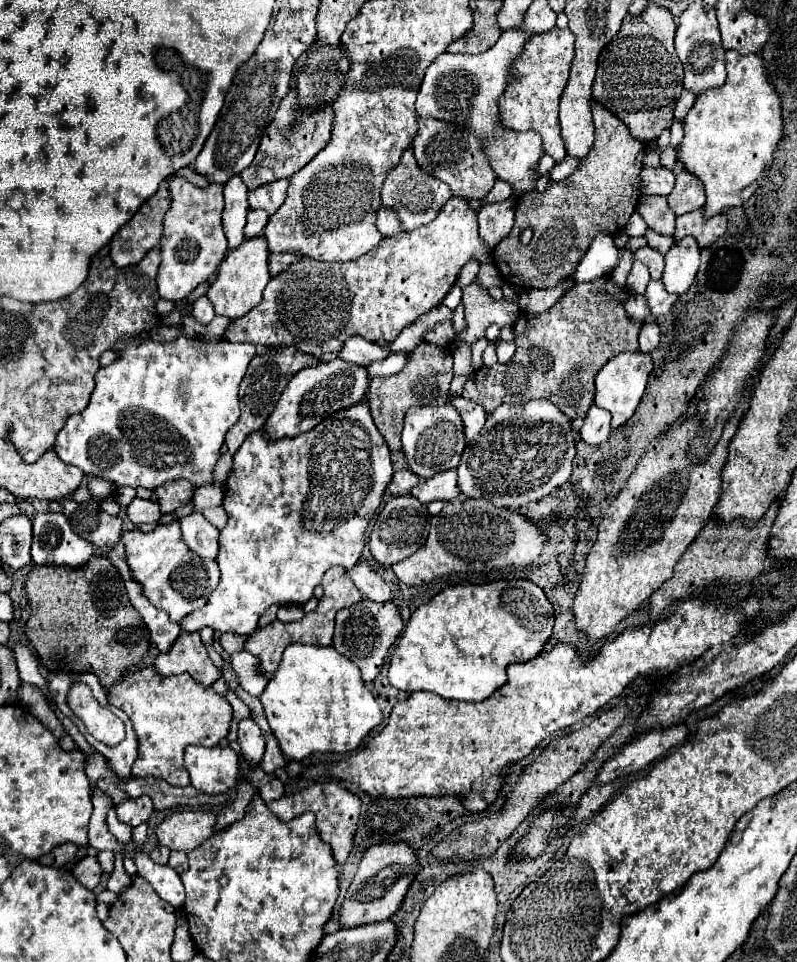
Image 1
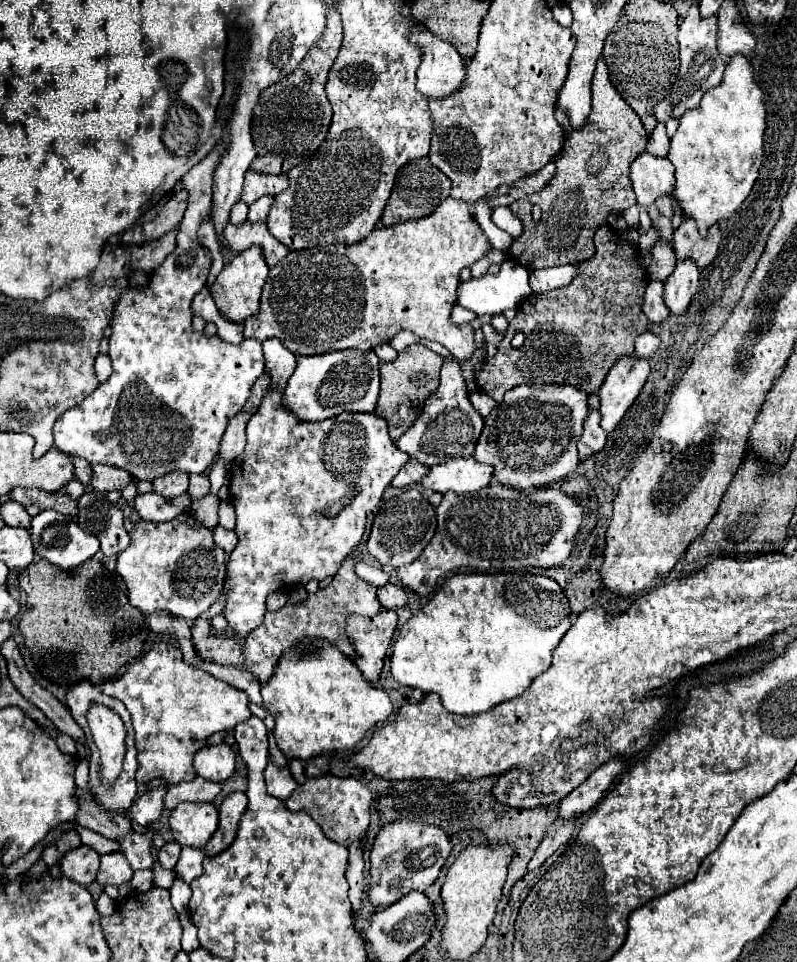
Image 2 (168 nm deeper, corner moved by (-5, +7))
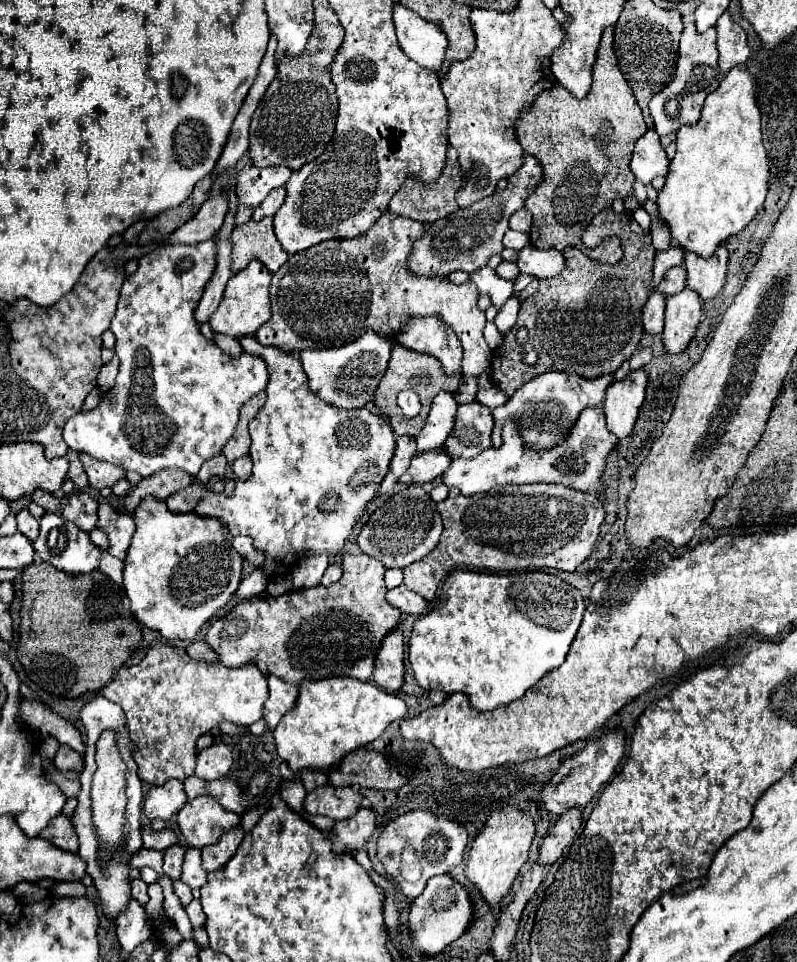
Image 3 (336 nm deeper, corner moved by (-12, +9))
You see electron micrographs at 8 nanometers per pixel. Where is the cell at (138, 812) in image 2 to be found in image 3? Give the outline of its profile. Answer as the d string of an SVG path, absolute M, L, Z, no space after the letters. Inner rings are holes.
M167 780L163 786L151 788L147 792L143 814L149 820L155 820L155 818L169 820L175 812L181 810L185 802L187 802L187 796L183 792L183 784L179 780Z

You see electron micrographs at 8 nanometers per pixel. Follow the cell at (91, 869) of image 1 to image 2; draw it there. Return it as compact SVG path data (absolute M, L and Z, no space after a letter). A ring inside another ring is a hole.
M88 846L74 848L74 850L66 852L62 856L62 860L58 860L62 874L68 880L74 880L82 886L94 882L96 872L98 872L98 864L100 864L100 854Z

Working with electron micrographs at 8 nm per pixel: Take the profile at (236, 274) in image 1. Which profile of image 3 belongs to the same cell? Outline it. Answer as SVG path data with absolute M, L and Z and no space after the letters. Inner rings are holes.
M255 260L249 262L249 266L237 274L233 274L233 278L229 278L225 294L221 304L217 306L217 310L211 314L209 324L213 328L213 332L221 332L233 338L239 336L255 336L257 328L269 320L271 316L271 306L269 306L269 282L271 282L271 272L265 270L265 266Z

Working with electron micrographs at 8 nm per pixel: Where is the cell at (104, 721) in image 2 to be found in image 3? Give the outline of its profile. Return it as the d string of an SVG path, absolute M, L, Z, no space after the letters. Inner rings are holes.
M105 730L97 742L97 772L93 776L93 822L97 826L97 832L101 836L101 848L103 854L107 850L115 850L123 842L123 822L125 822L125 772L127 764L121 758L119 746L117 746L117 734L113 730Z

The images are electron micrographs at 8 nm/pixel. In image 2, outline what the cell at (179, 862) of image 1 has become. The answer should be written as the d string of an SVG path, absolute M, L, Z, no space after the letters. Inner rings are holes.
M182 848L180 860L174 868L174 872L178 874L178 878L182 878L184 882L192 882L202 874L202 860L204 860L204 852L200 848Z

